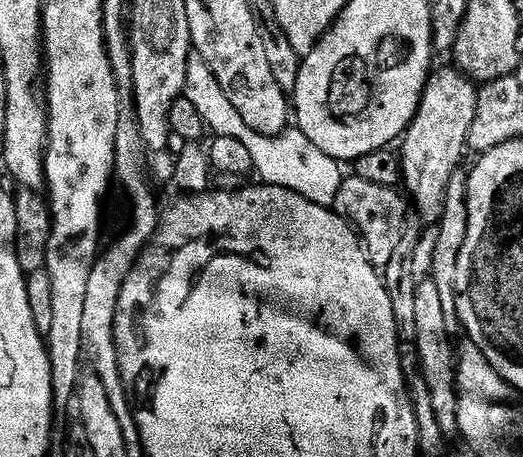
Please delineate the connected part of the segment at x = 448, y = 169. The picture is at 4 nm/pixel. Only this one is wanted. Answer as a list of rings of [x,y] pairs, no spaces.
[[[456,68],[434,69],[425,83],[417,115],[409,123],[399,149],[403,186],[409,189],[411,202],[413,197],[414,204],[421,210],[436,211],[440,207],[445,183],[462,165],[461,153],[466,153],[469,125],[475,118],[477,91],[478,87]]]

